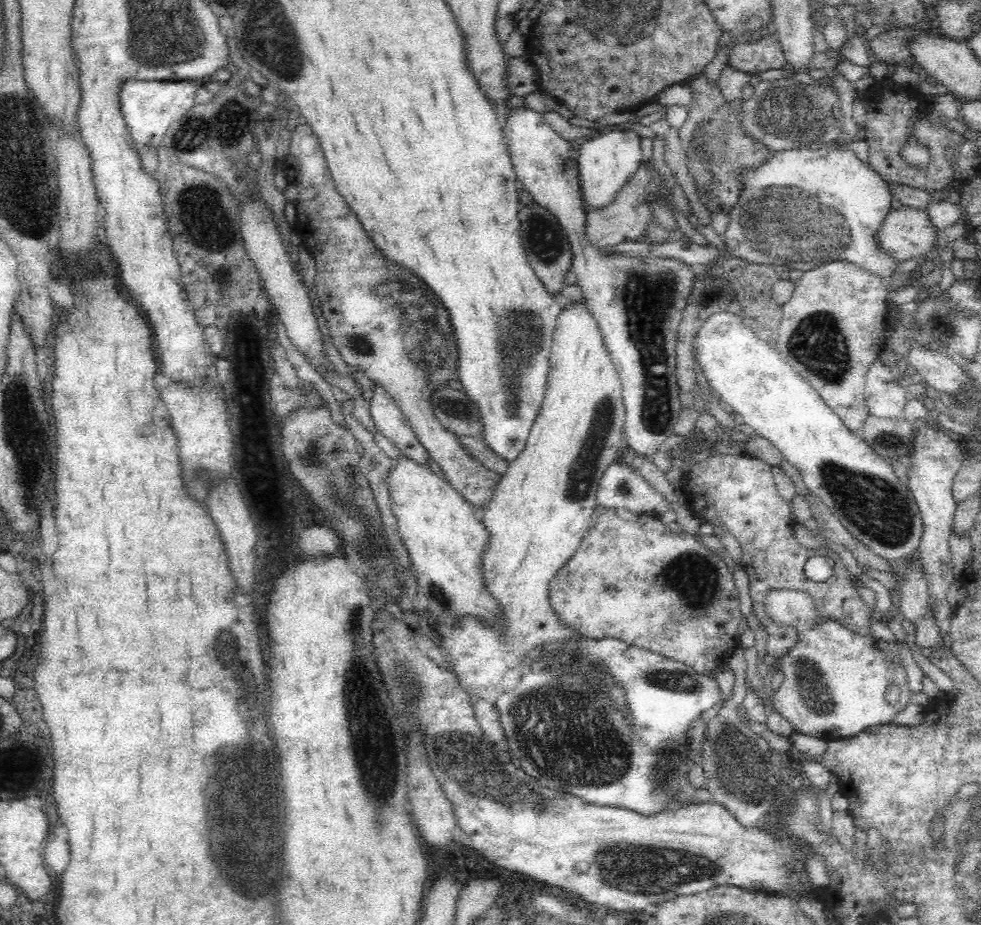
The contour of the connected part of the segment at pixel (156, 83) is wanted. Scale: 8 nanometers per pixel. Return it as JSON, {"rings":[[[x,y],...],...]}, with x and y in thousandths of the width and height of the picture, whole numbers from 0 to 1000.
{"rings":[[[126,86],[122,95],[123,119],[141,166],[152,160],[165,160],[165,150],[171,137],[200,114],[200,97],[203,93],[203,89],[194,86]]]}

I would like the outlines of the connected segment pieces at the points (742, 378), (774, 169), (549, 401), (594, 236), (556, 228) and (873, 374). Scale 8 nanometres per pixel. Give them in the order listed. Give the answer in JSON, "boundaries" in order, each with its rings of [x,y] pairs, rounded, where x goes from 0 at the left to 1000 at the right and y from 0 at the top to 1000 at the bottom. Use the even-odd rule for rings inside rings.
{"boundaries":[[[[741,334],[729,337],[712,356],[708,365],[709,384],[725,421],[756,450],[759,458],[796,488],[799,496],[820,519],[825,533],[835,537],[854,563],[882,588],[891,599],[910,608],[934,601],[941,561],[932,535],[924,521],[918,521],[911,508],[876,469],[869,468],[858,453],[842,438],[838,429],[820,411],[792,379],[772,365],[750,338]]],[[[840,159],[834,162],[790,163],[785,173],[769,181],[767,186],[756,186],[754,196],[756,208],[744,229],[743,242],[736,257],[744,269],[743,278],[789,289],[801,286],[818,294],[848,281],[863,281],[899,303],[913,294],[917,282],[901,271],[893,258],[899,238],[909,227],[909,209],[903,196],[869,161]]],[[[595,324],[593,328],[575,329],[569,342],[569,355],[565,359],[560,397],[556,427],[542,457],[536,482],[511,515],[491,560],[495,574],[499,576],[495,597],[491,599],[491,622],[496,638],[504,648],[508,648],[514,661],[516,683],[509,683],[505,677],[498,677],[482,666],[473,666],[462,681],[450,681],[449,699],[460,714],[461,725],[467,730],[469,741],[485,754],[483,759],[502,752],[515,726],[531,720],[548,698],[596,690],[569,669],[559,648],[560,635],[565,622],[593,586],[609,548],[612,519],[634,490],[637,481],[634,472],[637,439],[630,401]]],[[[665,172],[653,174],[648,186],[641,190],[639,198],[630,206],[623,219],[598,228],[597,231],[597,254],[604,266],[609,268],[624,267],[641,261],[648,261],[648,257],[656,254],[659,246],[665,242],[668,234],[663,226],[663,214],[668,218],[679,222],[679,212],[684,215],[685,208],[681,205],[679,197],[667,181]]],[[[542,218],[542,225],[530,225],[528,236],[531,240],[531,259],[539,286],[552,304],[561,318],[571,320],[575,311],[575,298],[581,292],[583,267],[569,239],[549,221]]],[[[893,386],[882,404],[882,436],[886,449],[900,453],[922,452],[925,436],[923,413],[916,413],[908,397]]]]}

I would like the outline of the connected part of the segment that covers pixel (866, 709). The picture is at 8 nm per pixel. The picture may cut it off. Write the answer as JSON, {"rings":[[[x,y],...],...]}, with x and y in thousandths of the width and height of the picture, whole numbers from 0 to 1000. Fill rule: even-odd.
{"rings":[[[806,637],[786,639],[779,646],[779,658],[787,671],[791,671],[795,676],[809,676],[813,682],[812,691],[815,691],[815,694],[809,696],[803,707],[794,710],[793,718],[788,721],[797,724],[799,734],[795,743],[784,750],[783,759],[788,768],[806,781],[812,792],[832,796],[841,801],[867,797],[885,787],[907,783],[913,772],[928,761],[930,747],[926,743],[924,725],[917,717],[914,694],[901,693],[890,686],[879,688],[874,683],[866,682],[858,674],[834,666],[831,663],[828,645],[815,639]],[[907,739],[912,739],[917,747],[917,757],[913,758],[912,762],[905,762],[905,758],[903,758],[903,746]]]}

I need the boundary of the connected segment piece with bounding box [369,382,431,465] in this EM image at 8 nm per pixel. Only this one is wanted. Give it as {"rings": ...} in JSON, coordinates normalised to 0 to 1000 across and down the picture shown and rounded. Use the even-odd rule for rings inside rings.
{"rings":[[[384,413],[381,415],[380,429],[376,436],[378,451],[386,467],[408,485],[410,493],[424,501],[436,503],[438,491],[422,469],[415,452],[404,439],[403,432]]]}

